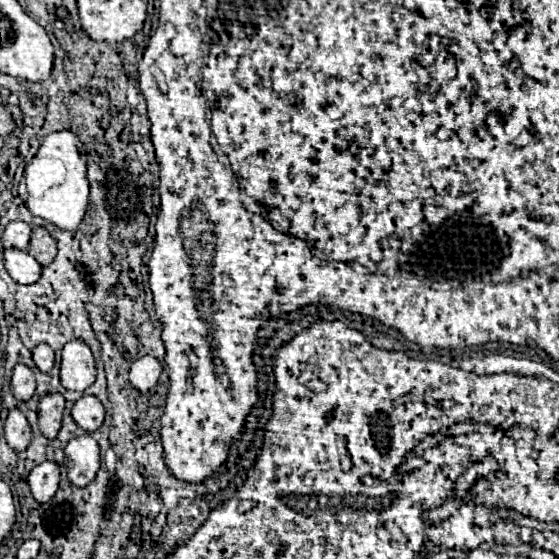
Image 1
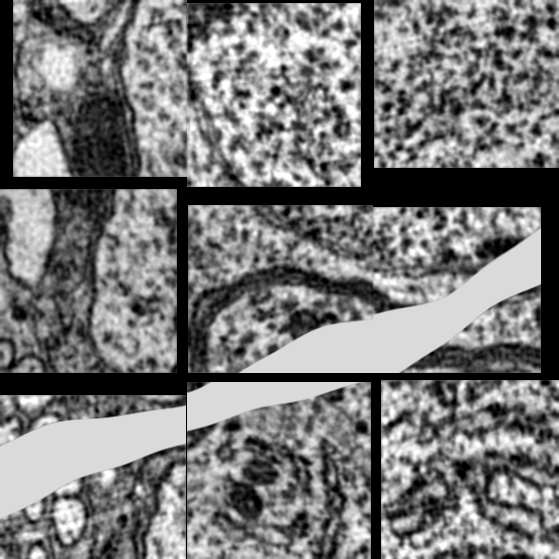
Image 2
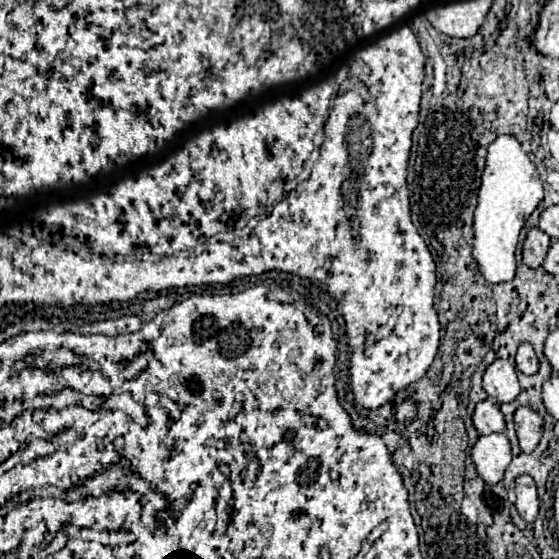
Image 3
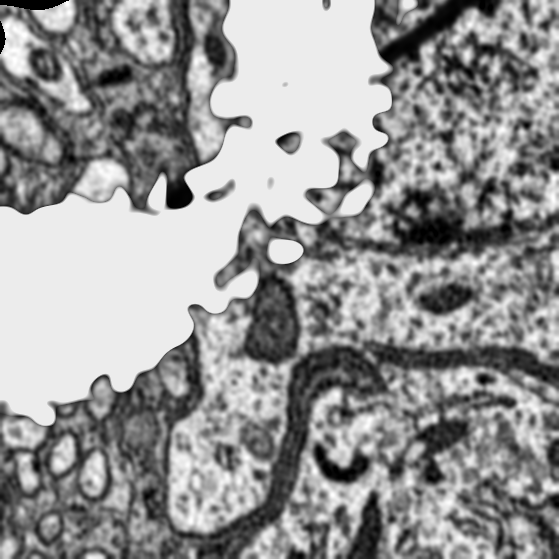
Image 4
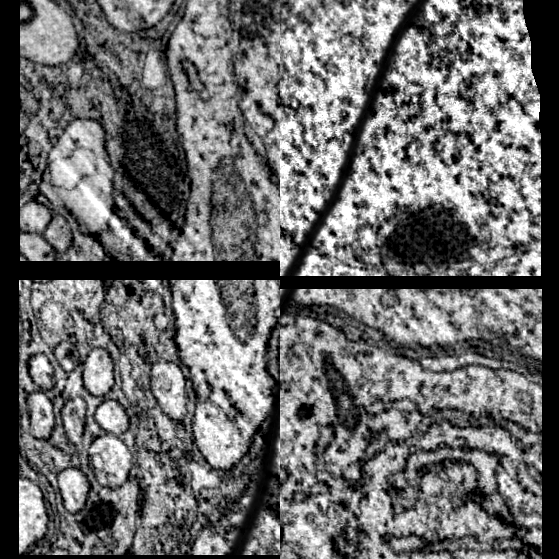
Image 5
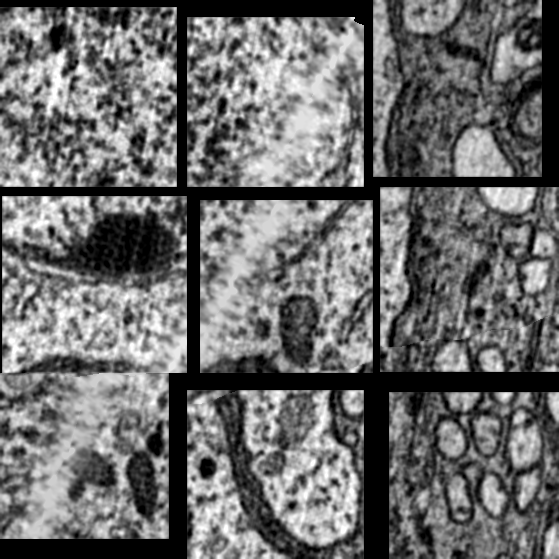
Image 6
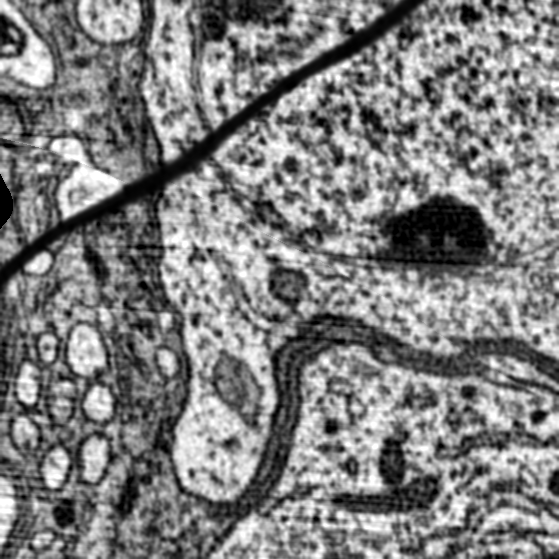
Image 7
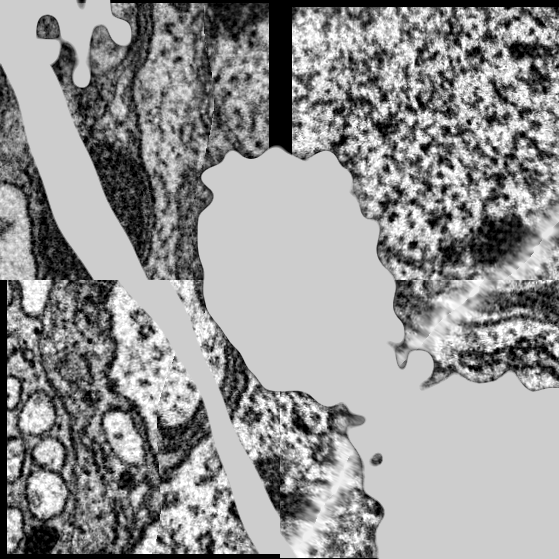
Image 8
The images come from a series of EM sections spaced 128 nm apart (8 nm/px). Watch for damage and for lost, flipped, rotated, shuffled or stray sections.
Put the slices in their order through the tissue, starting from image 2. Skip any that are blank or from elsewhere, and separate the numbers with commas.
2, 3, 8, 5, 1, 7, 6, 4

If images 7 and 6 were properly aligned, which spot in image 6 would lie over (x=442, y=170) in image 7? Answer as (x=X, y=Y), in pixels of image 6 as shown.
(x=108, y=178)

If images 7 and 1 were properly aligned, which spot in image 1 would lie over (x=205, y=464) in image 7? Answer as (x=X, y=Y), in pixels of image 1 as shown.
(x=196, y=464)

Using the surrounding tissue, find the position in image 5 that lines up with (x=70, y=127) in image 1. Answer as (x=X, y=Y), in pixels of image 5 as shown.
(x=100, y=112)

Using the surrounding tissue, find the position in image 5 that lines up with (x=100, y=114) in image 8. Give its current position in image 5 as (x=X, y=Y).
(x=129, y=78)

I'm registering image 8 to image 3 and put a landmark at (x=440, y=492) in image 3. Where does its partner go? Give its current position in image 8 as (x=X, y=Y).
(x=93, y=529)

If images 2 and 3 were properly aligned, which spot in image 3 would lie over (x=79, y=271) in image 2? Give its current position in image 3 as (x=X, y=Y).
(x=454, y=283)

